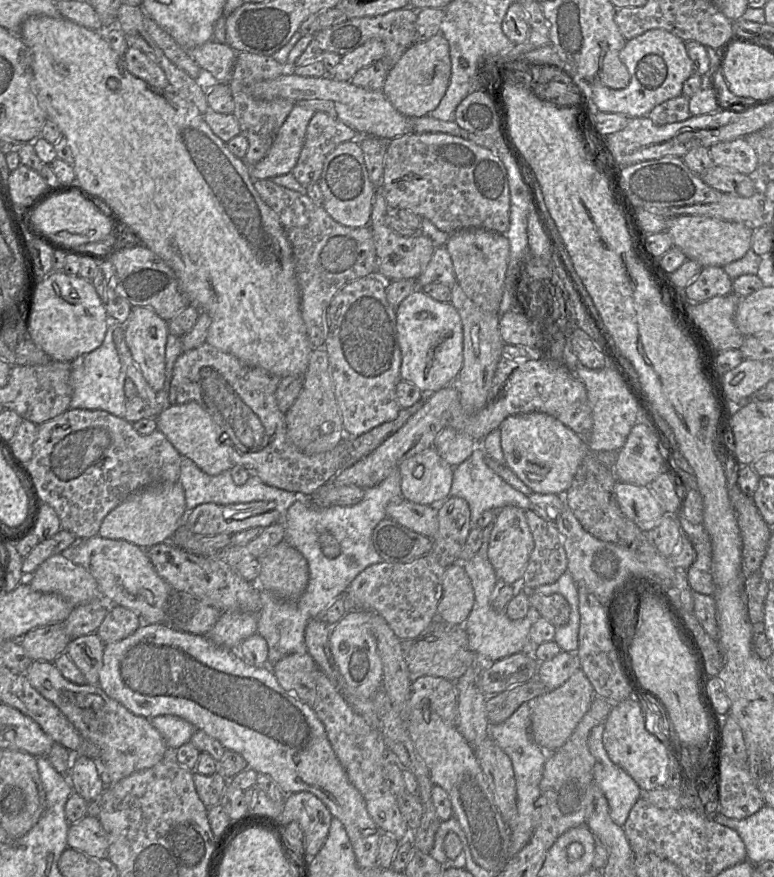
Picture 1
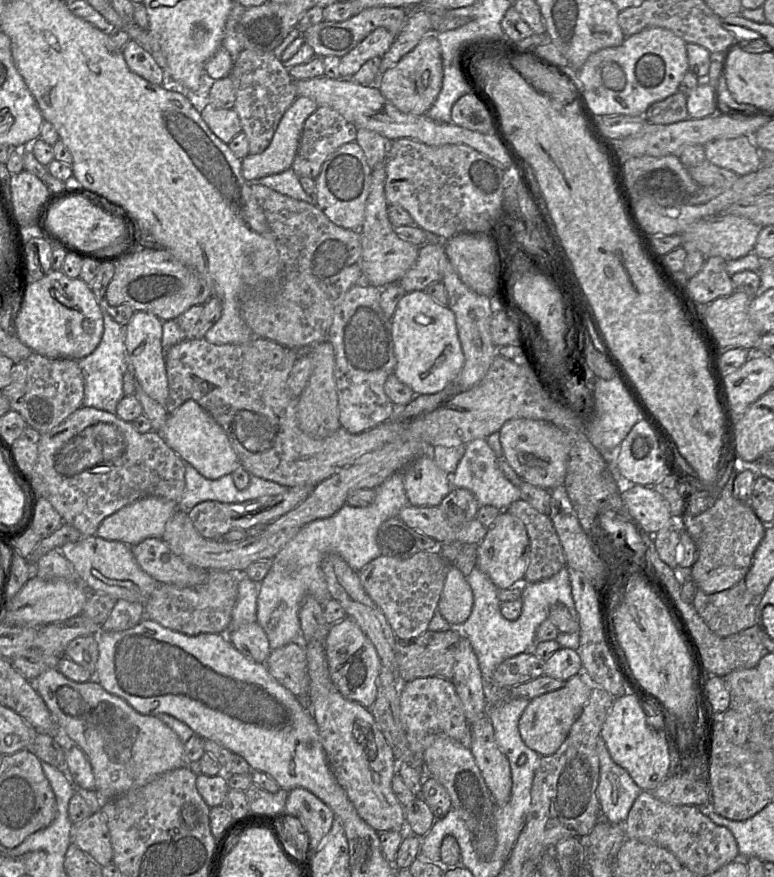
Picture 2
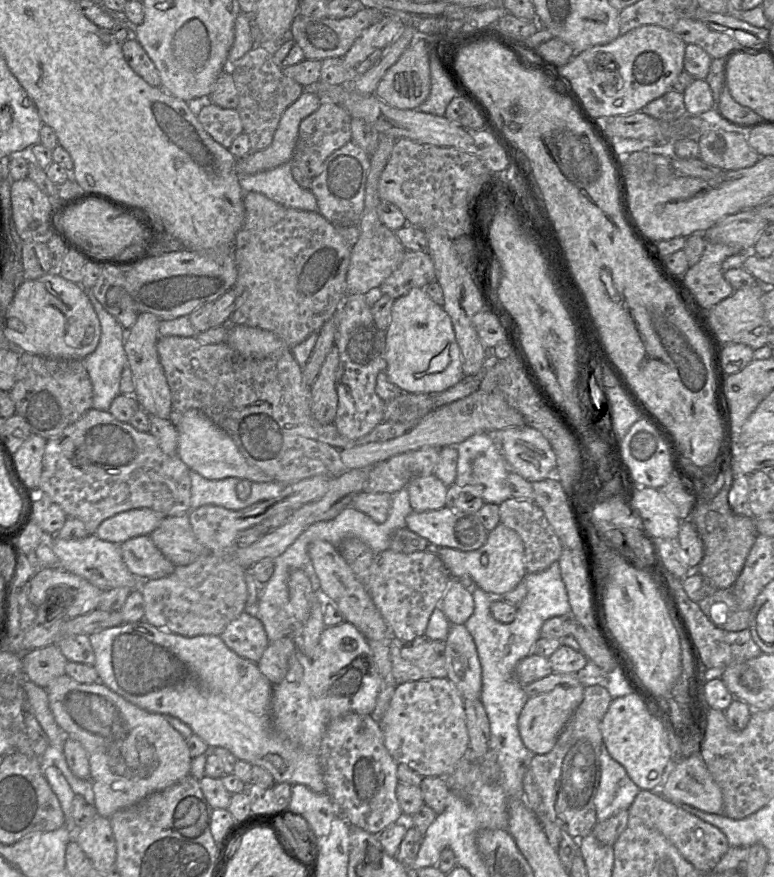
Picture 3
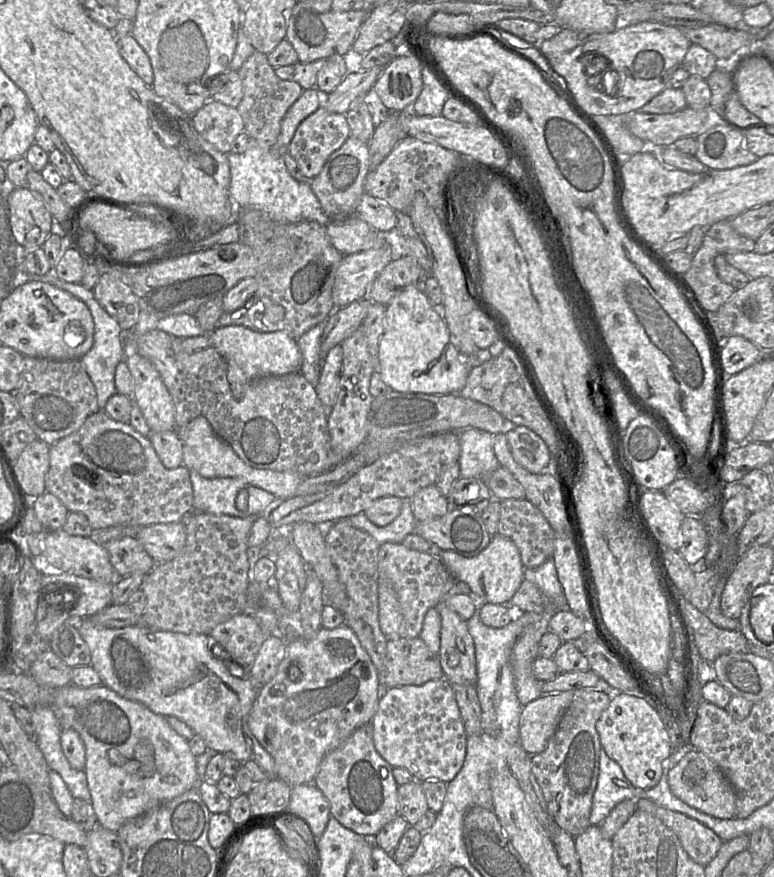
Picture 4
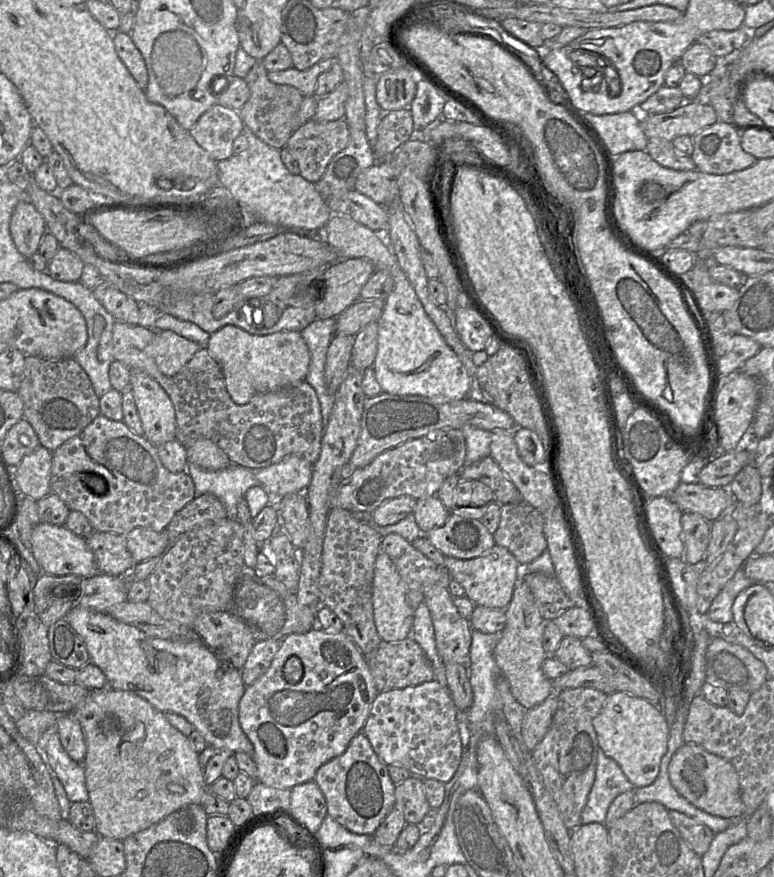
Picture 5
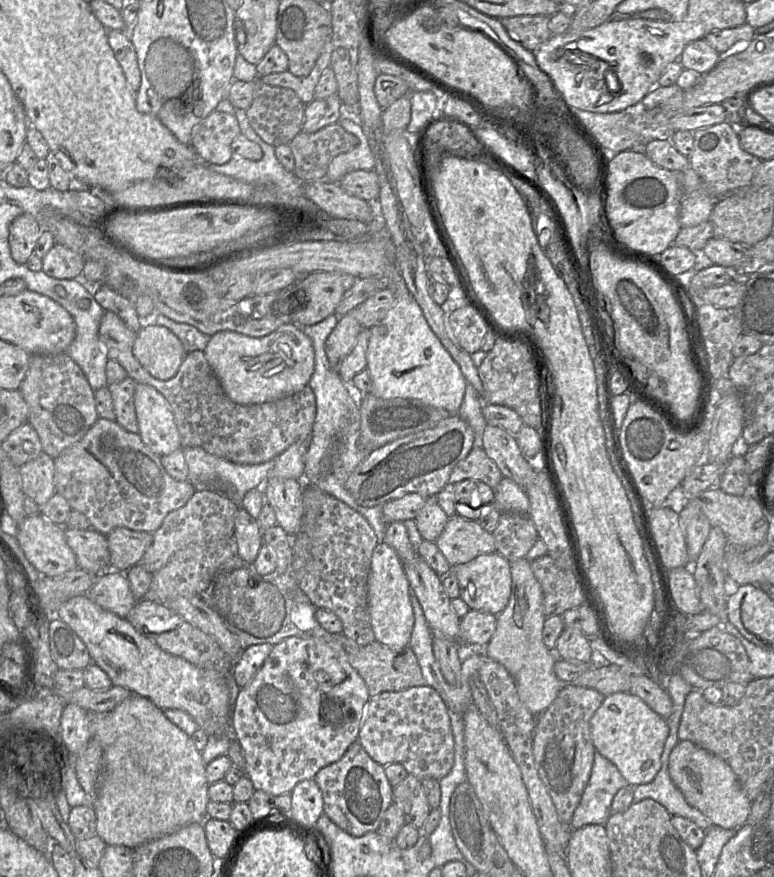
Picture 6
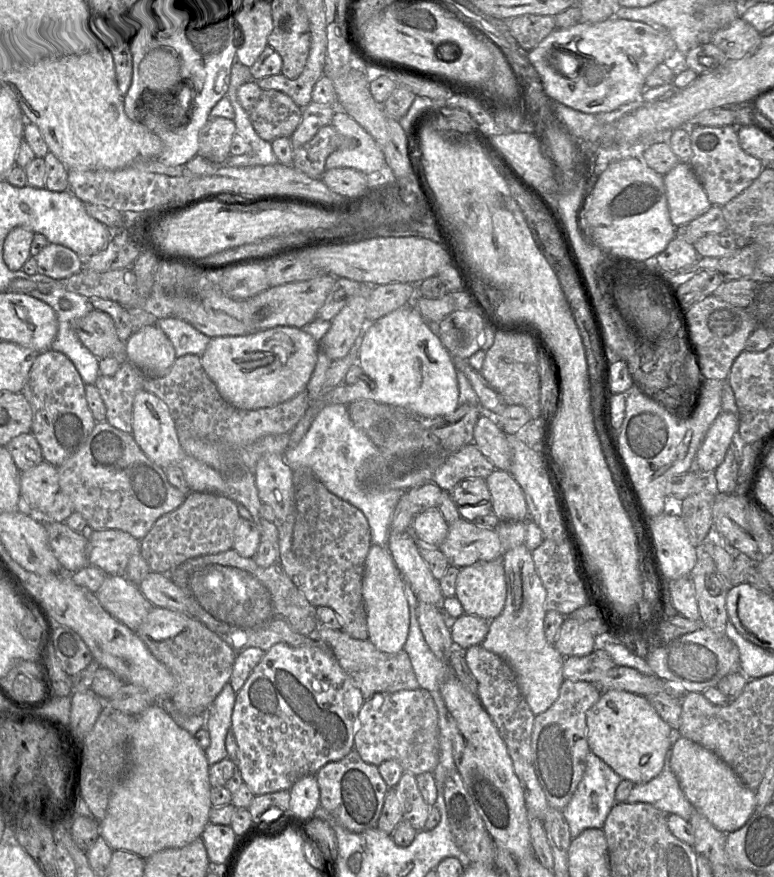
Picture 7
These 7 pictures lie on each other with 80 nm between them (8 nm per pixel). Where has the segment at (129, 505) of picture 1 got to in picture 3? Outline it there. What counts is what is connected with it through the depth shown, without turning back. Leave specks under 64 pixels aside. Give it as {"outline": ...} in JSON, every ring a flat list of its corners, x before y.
{"outline":[[149,508,133,509,105,519,95,531,96,537,115,544,150,535,164,519,164,516]]}

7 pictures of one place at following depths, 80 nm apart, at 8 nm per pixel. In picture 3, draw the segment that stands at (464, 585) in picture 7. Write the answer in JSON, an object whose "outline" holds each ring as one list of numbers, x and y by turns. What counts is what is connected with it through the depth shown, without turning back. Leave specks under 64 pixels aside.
{"outline":[[499,523,488,532,482,547,474,551,460,551,448,547,439,547,438,556,453,578,469,576,476,587,492,597,500,597,521,583,528,573,525,567,524,543,517,532]]}

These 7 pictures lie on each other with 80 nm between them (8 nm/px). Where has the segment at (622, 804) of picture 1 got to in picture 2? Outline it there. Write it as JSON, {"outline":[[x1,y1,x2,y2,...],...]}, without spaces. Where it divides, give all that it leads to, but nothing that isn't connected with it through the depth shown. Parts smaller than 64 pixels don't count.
{"outline":[[601,736,597,741,597,752,599,756,597,797,602,818,612,824,624,824,642,789,624,768,612,760]]}

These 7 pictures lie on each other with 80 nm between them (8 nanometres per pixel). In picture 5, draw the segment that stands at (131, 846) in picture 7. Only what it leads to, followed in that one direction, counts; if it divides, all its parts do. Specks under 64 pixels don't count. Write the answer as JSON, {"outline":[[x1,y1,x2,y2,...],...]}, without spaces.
{"outline":[[106,687,100,690,91,690,88,696,78,707,73,710,73,715,79,721,86,742,86,754,81,763,84,768,86,788,89,794,89,802,94,810,94,829,100,837,114,840,124,840,137,832,145,830,158,823,171,813,190,804,201,804,204,794,209,787,204,779,204,771,198,760,199,754,193,749,187,736,174,728,164,716,164,713,154,708,147,700,130,691,115,690]]}

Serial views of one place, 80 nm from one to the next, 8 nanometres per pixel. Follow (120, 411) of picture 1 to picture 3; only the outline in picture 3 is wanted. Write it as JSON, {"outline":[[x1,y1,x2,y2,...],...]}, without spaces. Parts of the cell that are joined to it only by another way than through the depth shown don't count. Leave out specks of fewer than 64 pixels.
{"outline":[[85,289,85,292,99,319,101,335,96,349,91,354,83,358,81,362,87,370,92,383,92,408,100,411,108,411,114,398,120,394,121,373,124,367,128,365,127,356,124,350,124,342,127,331,122,328,113,316,107,313,102,305,97,301,91,289]]}

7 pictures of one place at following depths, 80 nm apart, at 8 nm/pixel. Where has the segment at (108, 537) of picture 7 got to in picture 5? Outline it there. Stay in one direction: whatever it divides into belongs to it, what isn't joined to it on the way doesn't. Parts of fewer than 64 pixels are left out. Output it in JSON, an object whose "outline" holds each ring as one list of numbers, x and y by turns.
{"outline":[[137,527,125,535,127,549,135,563,161,557,169,548,166,531,156,532,145,527]]}

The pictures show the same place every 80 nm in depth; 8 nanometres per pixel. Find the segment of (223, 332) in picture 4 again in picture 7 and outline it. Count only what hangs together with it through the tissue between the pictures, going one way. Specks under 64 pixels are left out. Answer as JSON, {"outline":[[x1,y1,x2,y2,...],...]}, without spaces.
{"outline":[[277,326,248,335,212,338,201,365,221,397,242,410,256,410,286,402,306,390,315,369,318,343,296,327]]}

